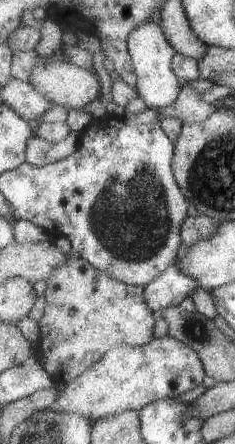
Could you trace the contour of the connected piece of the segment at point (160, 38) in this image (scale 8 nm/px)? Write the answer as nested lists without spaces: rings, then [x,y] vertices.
[[[146,21],[146,23],[142,23],[135,30],[132,30],[127,42],[132,61],[137,70],[139,95],[144,97],[151,109],[168,108],[180,97],[183,89],[182,80],[176,75],[174,65],[172,65],[172,59],[178,51],[168,41],[161,24],[157,25],[152,21]]]

